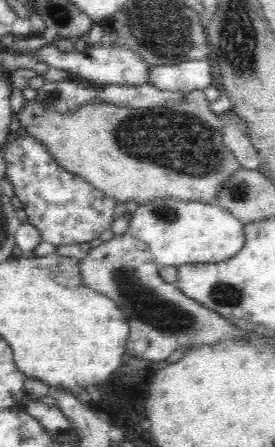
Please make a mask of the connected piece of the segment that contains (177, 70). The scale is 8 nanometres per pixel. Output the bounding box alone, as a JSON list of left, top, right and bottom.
[148,58,212,93]

